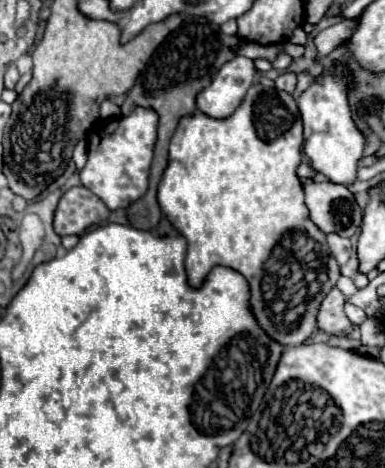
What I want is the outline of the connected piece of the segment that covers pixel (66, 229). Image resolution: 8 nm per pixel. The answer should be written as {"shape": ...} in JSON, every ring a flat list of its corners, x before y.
{"shape":[[86,187,68,189,54,213,54,231,64,235,82,235,86,229,108,221,108,207]]}

